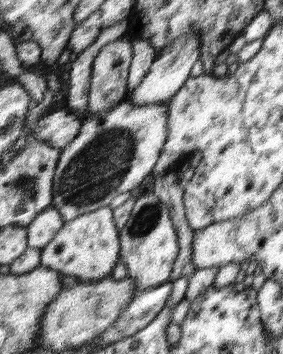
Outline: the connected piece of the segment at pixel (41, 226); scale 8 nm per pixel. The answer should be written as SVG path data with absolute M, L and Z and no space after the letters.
M54 207L44 211L29 226L30 248L44 250L56 237L66 224L63 214Z

